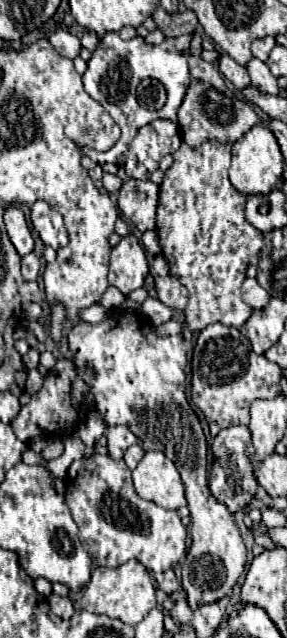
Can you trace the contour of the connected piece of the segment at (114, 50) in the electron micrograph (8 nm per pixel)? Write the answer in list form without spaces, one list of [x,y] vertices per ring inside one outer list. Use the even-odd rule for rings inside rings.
[[[107,33],[99,47],[93,51],[93,57],[87,63],[87,71],[83,75],[85,89],[101,89],[101,105],[113,117],[113,121],[121,129],[119,141],[106,152],[97,152],[92,149],[81,149],[83,155],[89,155],[99,165],[106,163],[121,163],[123,155],[129,149],[129,143],[137,135],[139,129],[156,119],[177,121],[177,109],[185,97],[189,87],[189,71],[187,71],[187,55],[183,53],[189,49],[191,35],[181,35],[177,39],[165,39],[161,45],[149,45],[141,37],[123,41],[117,33]],[[146,77],[159,77],[167,92],[166,104],[158,111],[149,111],[141,107],[136,98],[136,89],[139,82]]]

